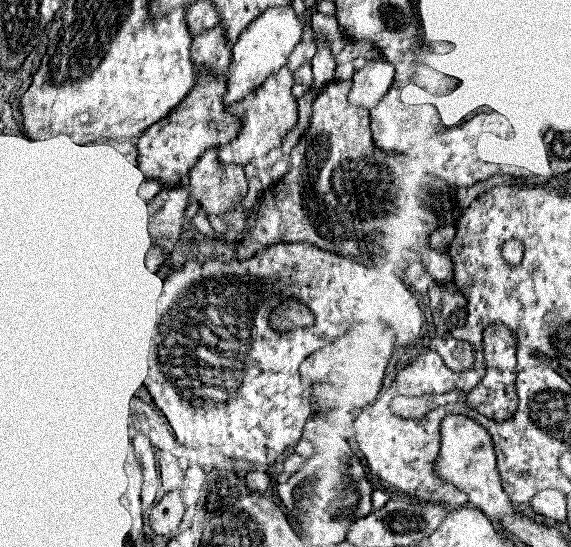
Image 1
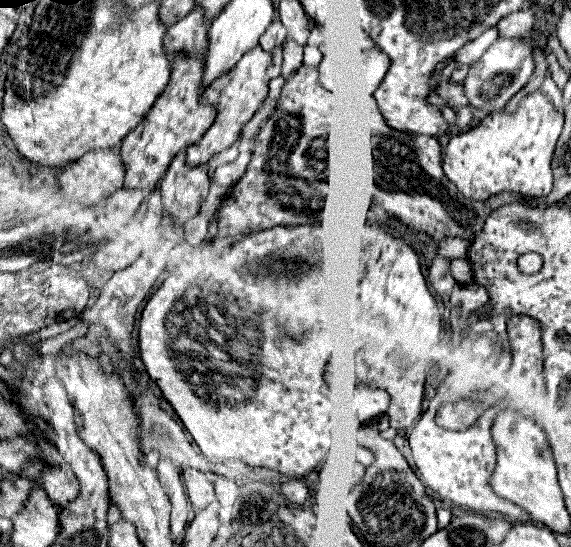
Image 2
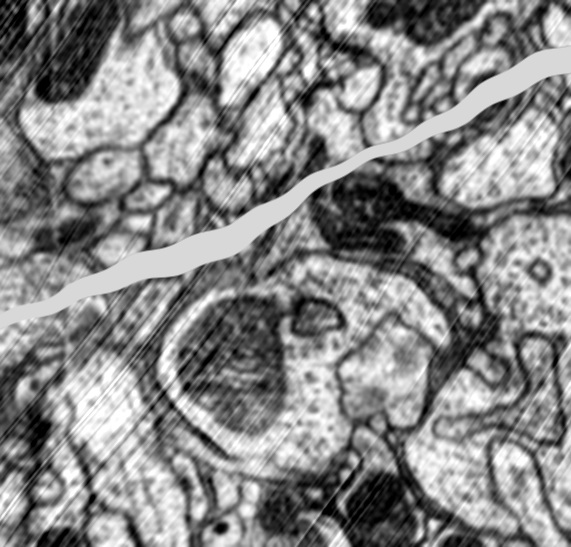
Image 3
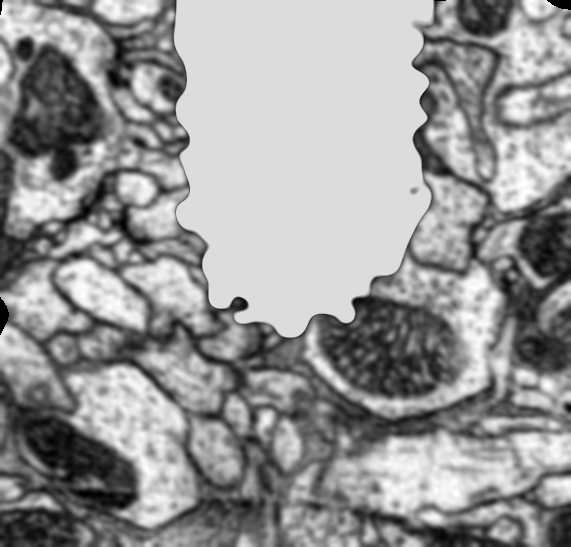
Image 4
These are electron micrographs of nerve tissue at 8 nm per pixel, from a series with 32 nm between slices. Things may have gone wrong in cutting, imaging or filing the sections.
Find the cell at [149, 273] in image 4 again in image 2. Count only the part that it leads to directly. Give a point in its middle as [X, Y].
[242, 94]

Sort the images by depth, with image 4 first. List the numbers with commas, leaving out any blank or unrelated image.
4, 3, 1, 2

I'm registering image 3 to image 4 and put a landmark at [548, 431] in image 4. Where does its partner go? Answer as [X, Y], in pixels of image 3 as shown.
[188, 508]

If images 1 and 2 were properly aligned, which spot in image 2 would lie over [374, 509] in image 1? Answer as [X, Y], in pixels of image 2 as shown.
[440, 526]

